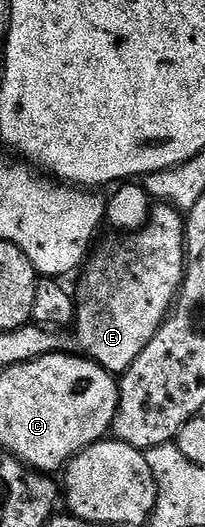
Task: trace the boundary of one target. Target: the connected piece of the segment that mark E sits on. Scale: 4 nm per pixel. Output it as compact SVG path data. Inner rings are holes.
M162 204L152 205L147 223L139 230L126 234L116 233L108 242L100 241L97 249L88 257L79 278L79 291L74 291L75 324L73 335L82 353L90 361L103 366L116 376L121 376L145 352L145 344L161 328L163 321L175 305L175 297L183 283L183 267L187 265L187 232L185 218L180 211Z

